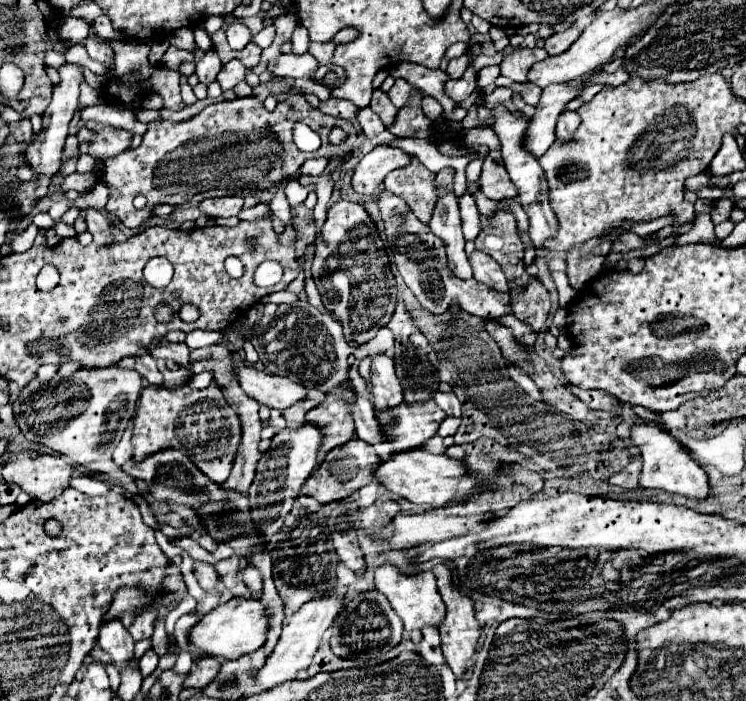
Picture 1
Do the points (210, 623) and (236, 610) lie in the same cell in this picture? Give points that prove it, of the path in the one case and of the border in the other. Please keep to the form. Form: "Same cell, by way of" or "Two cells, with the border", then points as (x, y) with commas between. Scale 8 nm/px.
Same cell, by way of (224, 616)

